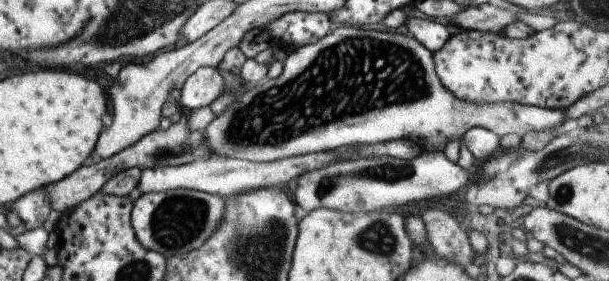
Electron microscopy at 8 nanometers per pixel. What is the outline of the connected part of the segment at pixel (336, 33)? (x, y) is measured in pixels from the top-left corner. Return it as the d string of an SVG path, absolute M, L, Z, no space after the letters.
M348 24L335 25L323 38L316 40L313 44L306 44L295 47L289 51L282 61L283 70L279 76L268 79L264 78L258 81L249 90L244 90L238 94L210 123L204 127L203 134L205 142L211 153L209 155L236 157L241 160L251 162L269 162L279 159L286 159L290 156L301 156L309 153L330 151L338 147L354 147L361 144L380 143L391 139L409 139L420 145L423 150L442 151L442 147L450 139L460 139L470 128L484 128L491 131L498 138L508 133L517 133L523 136L526 132L537 132L543 129L553 130L563 122L563 113L557 109L541 108L528 104L519 104L518 102L496 102L479 104L468 100L458 99L452 95L441 83L433 70L432 53L423 45L420 45L410 34L401 35L392 31L374 31L366 27L351 26Z

